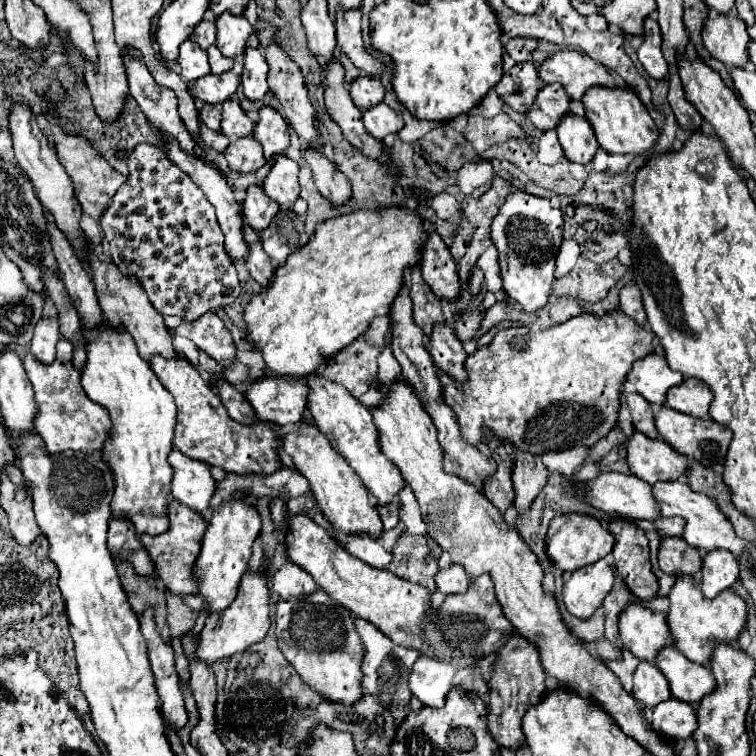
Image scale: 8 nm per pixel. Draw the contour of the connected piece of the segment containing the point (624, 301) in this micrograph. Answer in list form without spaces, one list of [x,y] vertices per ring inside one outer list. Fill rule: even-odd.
[[[627,284],[621,288],[619,292],[619,312],[627,314],[629,318],[633,318],[637,324],[645,324],[645,312],[643,312],[643,304],[639,300],[639,288],[635,288],[635,284]]]

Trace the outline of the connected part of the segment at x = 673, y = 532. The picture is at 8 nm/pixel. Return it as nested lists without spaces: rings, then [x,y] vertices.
[[[659,518],[655,520],[655,524],[657,524],[657,530],[665,536],[681,536],[685,528],[683,518]]]

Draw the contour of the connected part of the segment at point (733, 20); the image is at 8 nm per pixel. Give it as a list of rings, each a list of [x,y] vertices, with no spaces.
[[[733,12],[709,14],[703,24],[701,36],[703,36],[705,48],[711,52],[713,58],[721,60],[727,66],[745,66],[747,64],[749,34],[747,34],[745,22],[737,14],[733,14]]]

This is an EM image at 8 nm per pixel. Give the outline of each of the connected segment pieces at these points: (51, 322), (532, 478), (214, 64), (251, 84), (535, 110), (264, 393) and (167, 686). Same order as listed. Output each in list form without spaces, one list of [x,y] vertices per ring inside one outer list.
[[[41,318],[33,332],[31,352],[43,364],[51,364],[51,360],[55,360],[55,344],[59,338],[61,338],[59,320],[57,318]]]
[[[517,452],[517,462],[513,466],[513,484],[515,484],[515,510],[525,514],[537,494],[543,490],[547,482],[549,470],[541,462],[541,456],[533,456],[529,452]]]
[[[215,46],[207,48],[207,54],[209,54],[209,64],[211,64],[211,72],[213,74],[223,74],[223,72],[233,68],[233,58],[223,56]]]
[[[247,46],[245,48],[245,64],[243,64],[243,74],[241,74],[241,84],[243,92],[249,100],[261,100],[269,86],[267,86],[267,62],[263,60],[261,52],[257,48]]]
[[[547,84],[539,90],[533,106],[527,112],[527,118],[541,132],[555,128],[557,120],[569,112],[569,100],[563,96],[563,88],[559,84]]]
[[[267,376],[251,382],[245,398],[263,422],[277,426],[295,424],[307,410],[309,386],[305,380]]]
[[[147,608],[141,612],[139,624],[141,624],[141,634],[147,640],[149,662],[151,662],[155,686],[161,698],[161,712],[165,716],[165,722],[171,728],[175,728],[175,732],[179,732],[189,718],[187,718],[183,694],[179,690],[179,676],[175,672],[173,648],[159,636],[155,620],[153,620],[153,608]]]

